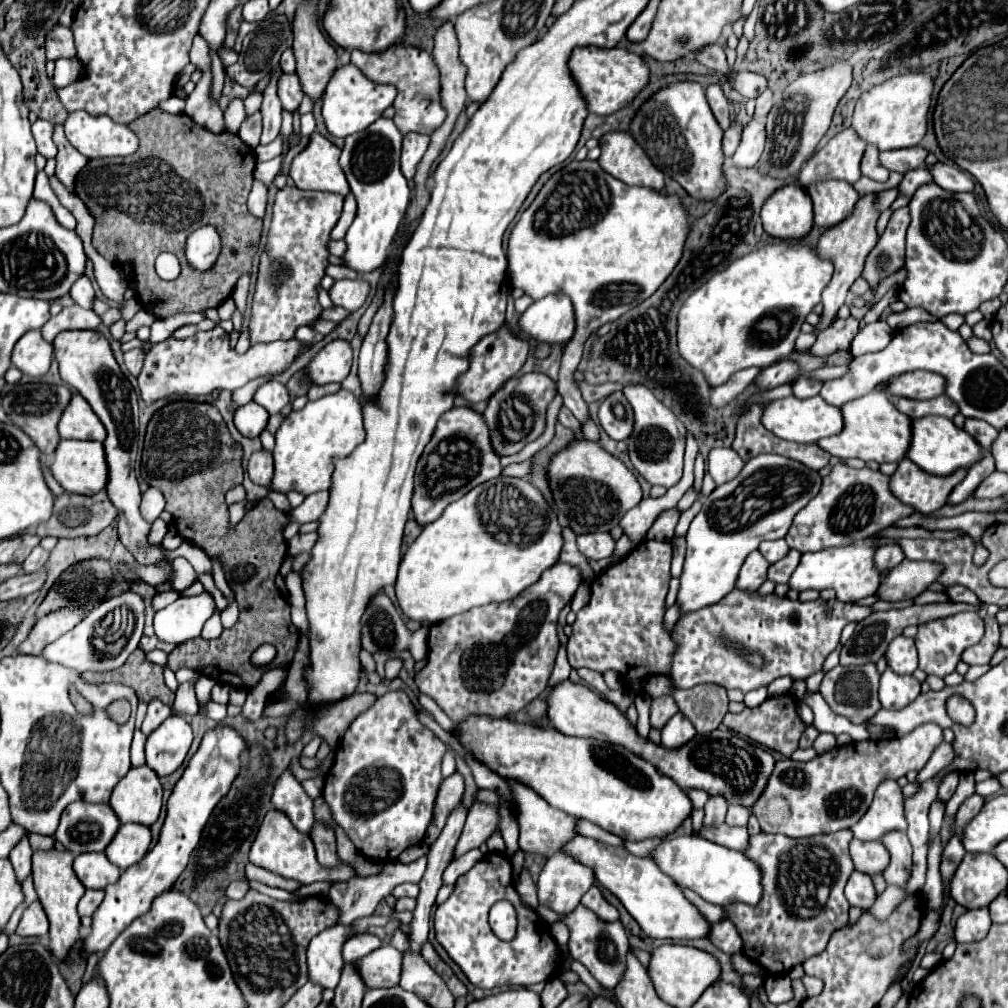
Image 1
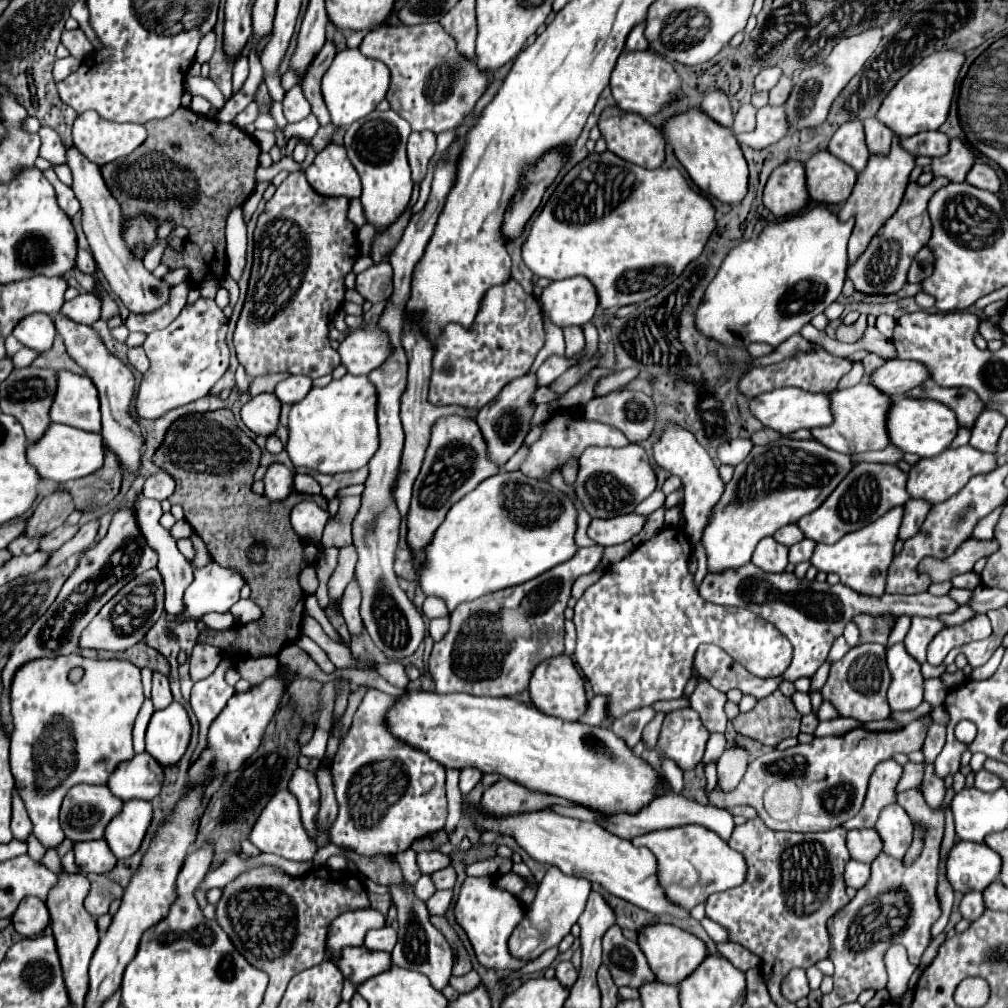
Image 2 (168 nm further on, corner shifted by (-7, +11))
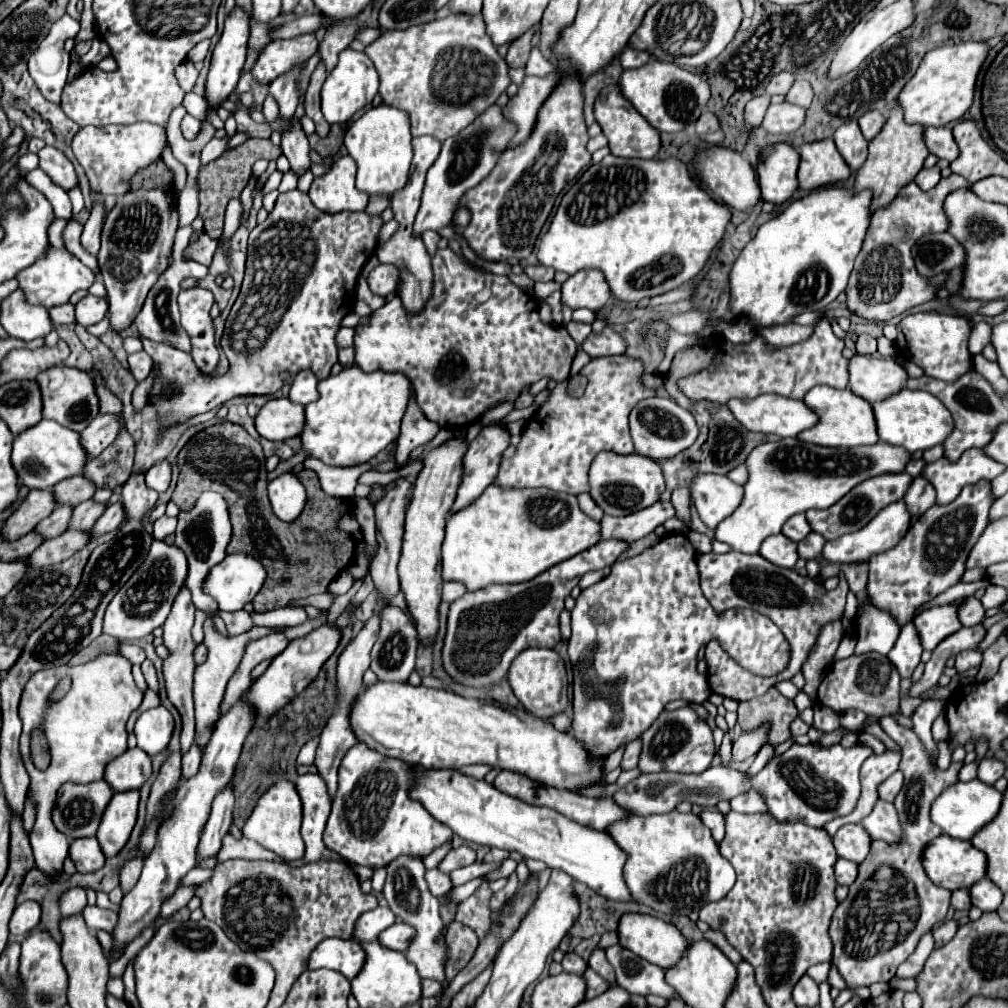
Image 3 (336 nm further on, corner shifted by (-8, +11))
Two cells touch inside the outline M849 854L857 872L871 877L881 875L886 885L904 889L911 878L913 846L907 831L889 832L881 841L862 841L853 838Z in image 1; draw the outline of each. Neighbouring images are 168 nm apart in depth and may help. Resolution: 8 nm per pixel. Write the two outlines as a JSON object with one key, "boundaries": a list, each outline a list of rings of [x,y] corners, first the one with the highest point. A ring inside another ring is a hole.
{"boundaries":[[[[907,831],[889,832],[881,838],[883,845],[890,851],[890,865],[883,870],[882,877],[886,885],[895,885],[904,889],[911,878],[913,867],[913,846],[907,837]]],[[[853,838],[849,845],[849,854],[855,870],[871,877],[882,875],[891,861],[890,851],[882,841],[862,841]]]]}

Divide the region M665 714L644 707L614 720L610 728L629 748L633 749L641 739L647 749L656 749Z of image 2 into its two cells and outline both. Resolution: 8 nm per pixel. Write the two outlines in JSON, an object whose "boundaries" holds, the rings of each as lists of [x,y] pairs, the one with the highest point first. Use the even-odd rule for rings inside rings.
{"boundaries":[[[[644,707],[614,720],[610,728],[619,739],[623,739],[627,747],[633,749],[641,739],[643,728],[655,718],[655,714],[652,707]]],[[[664,712],[656,713],[655,718],[643,728],[643,732],[641,732],[641,741],[643,741],[647,749],[656,749],[665,714]]]]}

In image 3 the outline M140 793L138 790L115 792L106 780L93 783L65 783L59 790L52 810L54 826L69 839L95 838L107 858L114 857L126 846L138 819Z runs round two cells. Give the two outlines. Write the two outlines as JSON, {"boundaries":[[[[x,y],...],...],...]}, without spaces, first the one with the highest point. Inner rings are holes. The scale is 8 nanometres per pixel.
{"boundaries":[[[[106,780],[86,784],[65,783],[59,790],[56,806],[52,810],[54,826],[71,840],[95,838],[102,815],[104,815],[108,803],[112,800],[114,792],[114,789]]],[[[138,790],[114,792],[98,826],[95,839],[100,842],[107,858],[114,857],[126,846],[138,819],[140,793]]]]}

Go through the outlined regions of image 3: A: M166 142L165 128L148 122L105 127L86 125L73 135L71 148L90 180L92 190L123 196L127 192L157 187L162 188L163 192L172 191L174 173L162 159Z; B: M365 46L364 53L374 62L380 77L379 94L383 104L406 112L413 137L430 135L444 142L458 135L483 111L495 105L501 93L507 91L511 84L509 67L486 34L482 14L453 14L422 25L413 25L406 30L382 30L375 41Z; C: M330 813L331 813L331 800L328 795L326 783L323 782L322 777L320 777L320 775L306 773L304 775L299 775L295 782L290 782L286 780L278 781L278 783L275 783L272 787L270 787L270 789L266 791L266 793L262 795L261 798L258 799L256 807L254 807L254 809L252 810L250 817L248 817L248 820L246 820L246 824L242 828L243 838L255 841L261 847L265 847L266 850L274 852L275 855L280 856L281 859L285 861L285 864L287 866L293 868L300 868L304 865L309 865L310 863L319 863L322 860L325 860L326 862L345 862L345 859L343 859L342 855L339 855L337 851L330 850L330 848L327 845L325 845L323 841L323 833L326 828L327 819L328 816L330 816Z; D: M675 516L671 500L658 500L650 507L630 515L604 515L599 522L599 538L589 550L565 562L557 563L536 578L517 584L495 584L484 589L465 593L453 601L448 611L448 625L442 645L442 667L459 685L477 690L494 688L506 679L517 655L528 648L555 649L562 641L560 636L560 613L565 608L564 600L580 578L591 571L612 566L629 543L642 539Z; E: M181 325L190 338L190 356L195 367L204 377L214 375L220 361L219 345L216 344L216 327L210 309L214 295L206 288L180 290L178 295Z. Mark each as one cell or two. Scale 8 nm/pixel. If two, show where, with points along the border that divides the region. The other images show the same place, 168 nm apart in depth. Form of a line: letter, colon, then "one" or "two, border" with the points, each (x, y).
A: two, border (161, 158), (158, 157), (140, 168), (129, 179), (129, 191)
B: one
C: two, border (295, 782), (295, 790), (302, 808), (300, 835), (304, 851), (299, 859), (285, 861)
D: two, border (601, 540), (615, 538), (628, 543)
E: one

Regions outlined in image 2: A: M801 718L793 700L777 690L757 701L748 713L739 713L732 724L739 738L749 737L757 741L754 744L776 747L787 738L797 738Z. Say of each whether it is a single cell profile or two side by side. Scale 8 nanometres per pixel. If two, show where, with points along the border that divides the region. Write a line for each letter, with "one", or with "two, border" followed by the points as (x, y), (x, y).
A: one

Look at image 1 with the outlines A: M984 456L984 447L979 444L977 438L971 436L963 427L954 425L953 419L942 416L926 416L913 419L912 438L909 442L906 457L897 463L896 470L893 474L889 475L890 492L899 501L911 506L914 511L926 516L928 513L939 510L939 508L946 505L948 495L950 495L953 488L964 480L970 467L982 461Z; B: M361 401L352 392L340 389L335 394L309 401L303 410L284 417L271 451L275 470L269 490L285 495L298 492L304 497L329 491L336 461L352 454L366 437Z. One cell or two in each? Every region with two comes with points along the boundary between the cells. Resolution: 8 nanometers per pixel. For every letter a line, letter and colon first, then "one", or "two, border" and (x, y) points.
A: two, border (906, 457), (925, 471), (940, 476), (948, 476), (959, 468), (963, 468), (966, 471)
B: one

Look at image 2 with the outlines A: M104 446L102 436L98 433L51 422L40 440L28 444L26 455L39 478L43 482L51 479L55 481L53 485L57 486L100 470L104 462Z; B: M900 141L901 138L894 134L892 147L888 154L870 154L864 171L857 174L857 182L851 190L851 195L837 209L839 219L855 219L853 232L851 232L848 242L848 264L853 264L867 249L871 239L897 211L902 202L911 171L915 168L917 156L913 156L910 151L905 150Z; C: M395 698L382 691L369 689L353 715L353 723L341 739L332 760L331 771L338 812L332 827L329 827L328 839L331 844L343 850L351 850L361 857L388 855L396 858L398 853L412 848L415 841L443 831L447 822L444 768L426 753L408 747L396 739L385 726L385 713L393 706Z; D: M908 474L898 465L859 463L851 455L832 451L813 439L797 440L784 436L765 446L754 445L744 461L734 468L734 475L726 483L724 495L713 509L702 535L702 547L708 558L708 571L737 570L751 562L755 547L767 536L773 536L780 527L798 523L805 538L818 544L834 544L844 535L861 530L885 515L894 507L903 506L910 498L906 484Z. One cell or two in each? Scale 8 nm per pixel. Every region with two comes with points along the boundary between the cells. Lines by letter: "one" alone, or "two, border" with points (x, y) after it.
A: one
B: one
C: one
D: two, border (856, 463), (826, 499), (815, 510), (805, 514), (798, 522)

